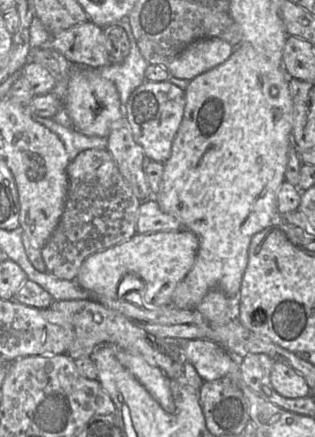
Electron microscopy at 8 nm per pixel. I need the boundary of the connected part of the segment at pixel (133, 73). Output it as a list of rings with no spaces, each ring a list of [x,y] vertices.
[[[120,20],[118,26],[124,28],[128,34],[131,44],[128,56],[120,63],[113,63],[95,69],[98,70],[102,77],[114,82],[120,100],[122,104],[125,104],[131,93],[146,81],[145,70],[149,63],[142,56],[137,46],[128,20]]]

